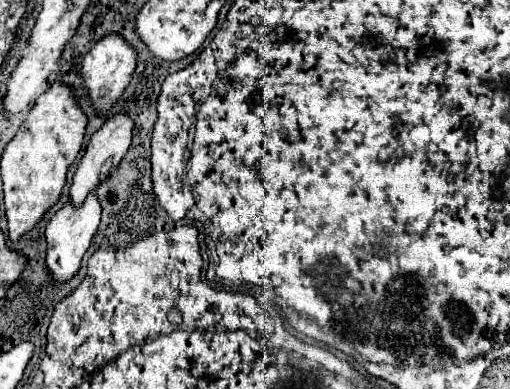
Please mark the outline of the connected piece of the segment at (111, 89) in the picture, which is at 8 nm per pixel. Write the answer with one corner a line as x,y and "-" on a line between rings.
110,32
92,46
90,54
82,62
80,72
82,72
84,84
90,90
92,102
98,112
106,112
122,96
124,88
128,86
128,82
134,74
134,68
136,68
136,50
132,50
132,46
128,46
128,42
124,38
120,38
120,34

